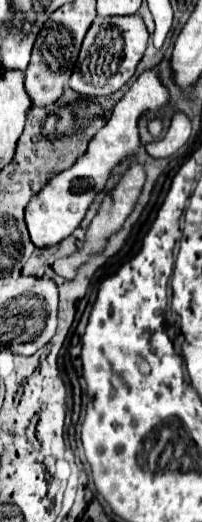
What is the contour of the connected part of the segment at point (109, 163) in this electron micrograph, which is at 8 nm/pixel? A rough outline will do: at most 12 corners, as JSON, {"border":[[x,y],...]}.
{"border":[[144,70],[68,170],[26,206],[34,246],[70,236],[110,172],[140,150],[138,122],[170,106]]}

